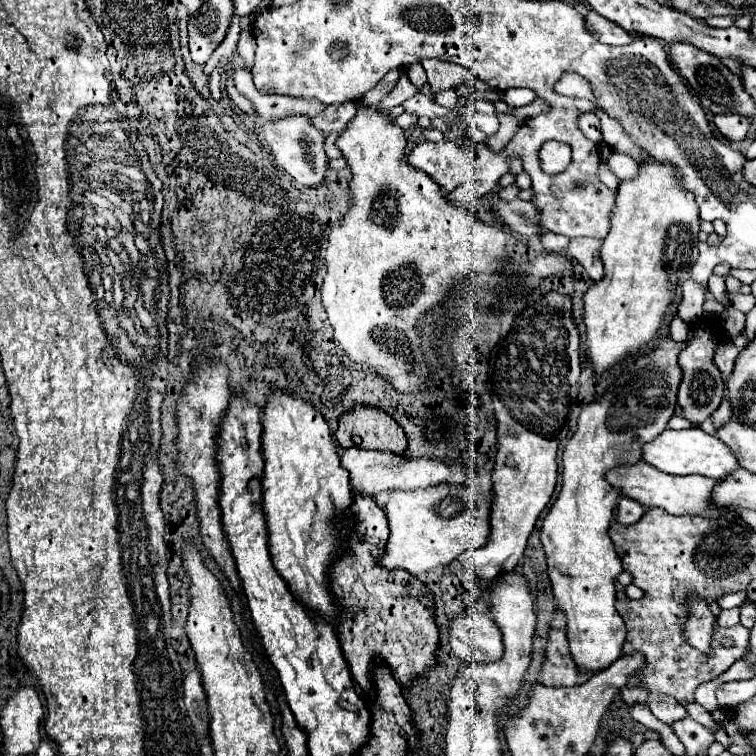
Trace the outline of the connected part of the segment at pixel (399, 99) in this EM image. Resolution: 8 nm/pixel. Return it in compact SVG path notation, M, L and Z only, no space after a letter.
M404 71L402 77L400 77L400 81L396 83L396 87L390 91L390 95L386 95L382 99L382 103L378 107L382 107L382 111L388 111L388 109L392 109L396 105L402 105L406 99L410 99L412 95L416 95L418 92L419 90L408 81L408 75Z

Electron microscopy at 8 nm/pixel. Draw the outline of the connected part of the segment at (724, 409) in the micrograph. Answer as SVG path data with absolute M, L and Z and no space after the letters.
M724 399L724 401L722 401L722 407L720 407L716 413L712 413L712 421L714 421L714 427L716 427L716 429L720 429L722 425L726 425L726 423L730 421L730 417L732 417L732 409L730 409L728 401Z

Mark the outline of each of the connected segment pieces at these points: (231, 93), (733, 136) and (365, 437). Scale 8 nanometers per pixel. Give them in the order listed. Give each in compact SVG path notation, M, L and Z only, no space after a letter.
M232 75L226 77L226 91L228 91L228 97L234 101L234 105L236 105L242 113L246 113L246 115L256 115L254 105L252 105L242 93L238 93L238 89L234 87L234 79L232 79Z
M716 115L712 123L728 141L742 141L750 129L750 121L736 115Z
M358 405L346 411L338 421L334 437L338 439L340 447L348 449L354 445L350 439L354 433L362 437L362 449L404 453L408 445L402 427L388 413L370 405Z

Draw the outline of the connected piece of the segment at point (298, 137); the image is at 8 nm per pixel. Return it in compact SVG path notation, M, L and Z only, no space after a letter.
M294 115L282 121L266 123L262 129L262 141L272 145L272 153L276 157L276 165L280 165L280 173L288 177L294 185L304 185L304 189L312 189L308 185L326 185L326 153L322 149L324 135L312 127L310 119L304 115Z

